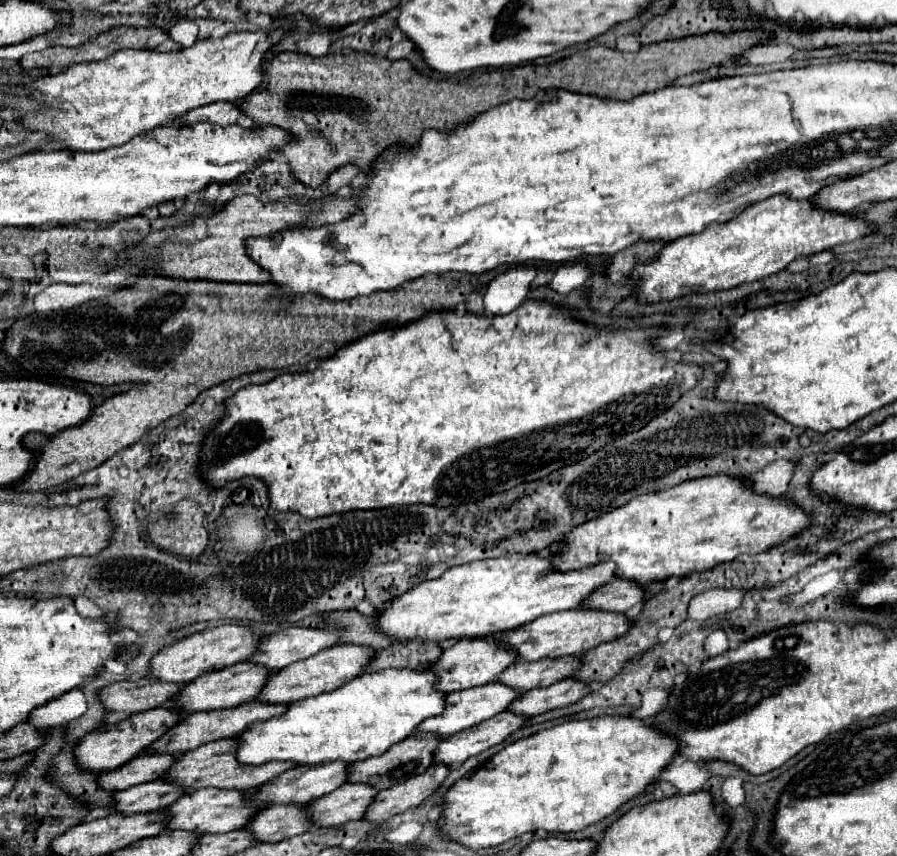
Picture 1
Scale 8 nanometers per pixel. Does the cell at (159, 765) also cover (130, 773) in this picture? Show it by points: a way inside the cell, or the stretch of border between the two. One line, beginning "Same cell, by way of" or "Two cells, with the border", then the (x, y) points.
Same cell, by way of (143, 769)

